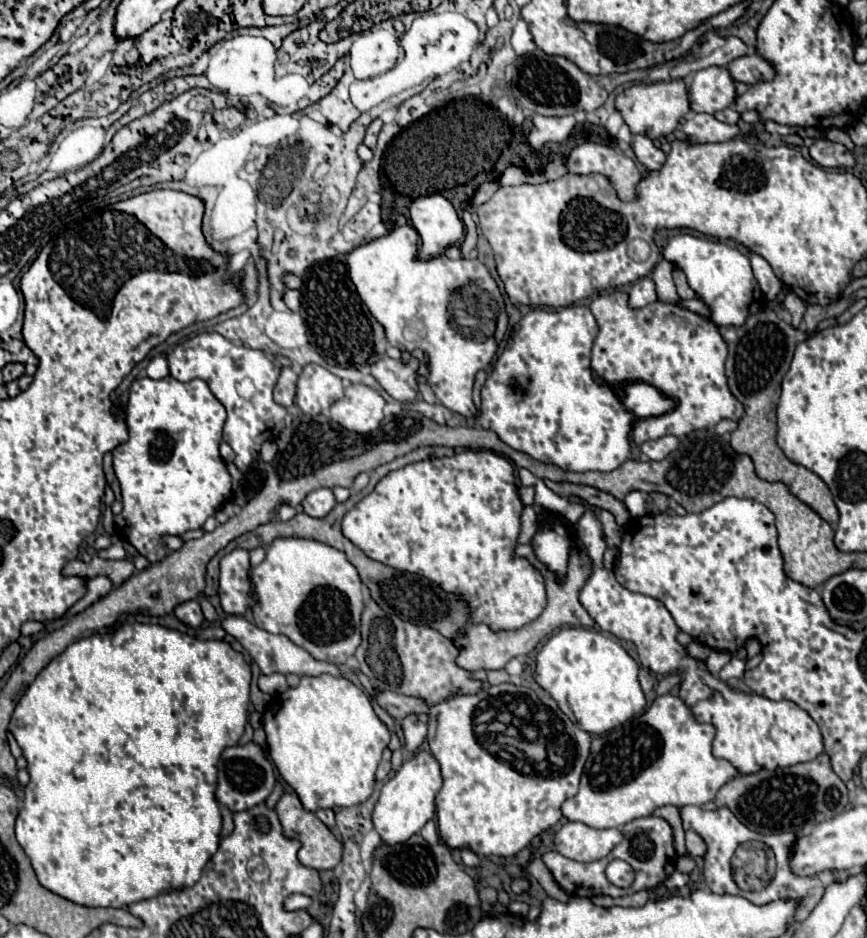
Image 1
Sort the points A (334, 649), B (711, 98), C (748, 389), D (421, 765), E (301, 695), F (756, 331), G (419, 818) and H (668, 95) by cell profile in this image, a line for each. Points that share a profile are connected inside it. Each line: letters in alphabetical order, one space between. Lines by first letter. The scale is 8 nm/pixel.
A
B
C F
D G
E
H

